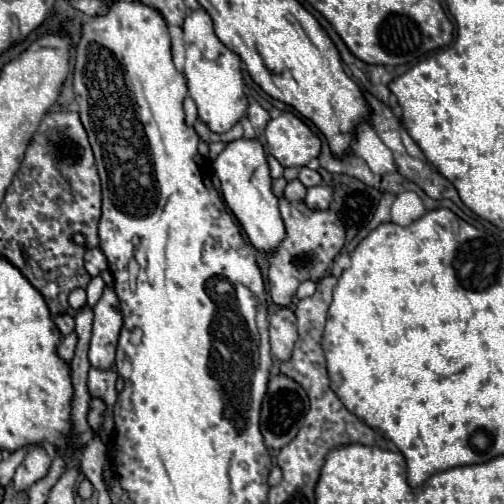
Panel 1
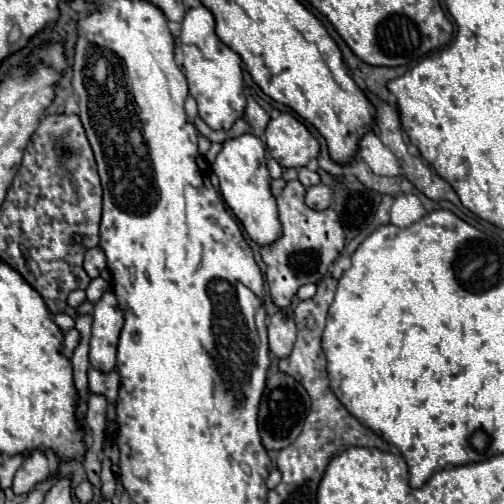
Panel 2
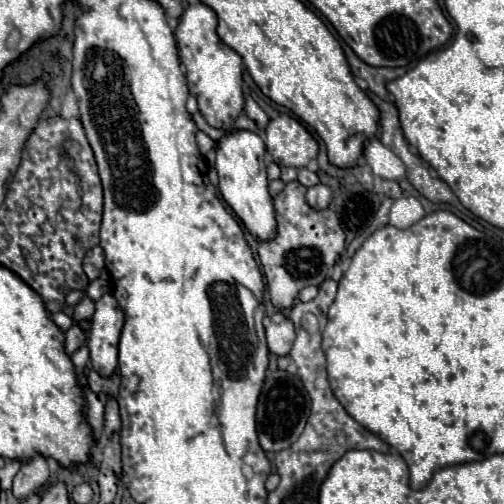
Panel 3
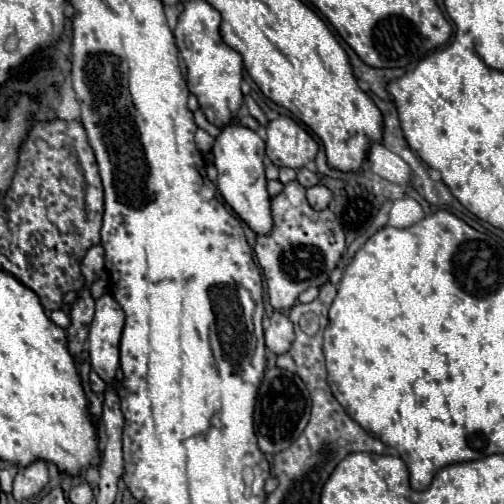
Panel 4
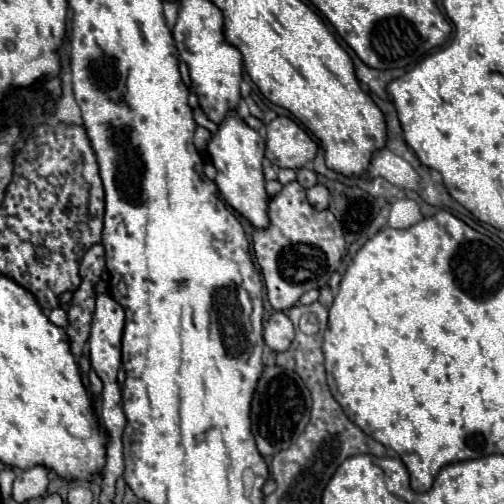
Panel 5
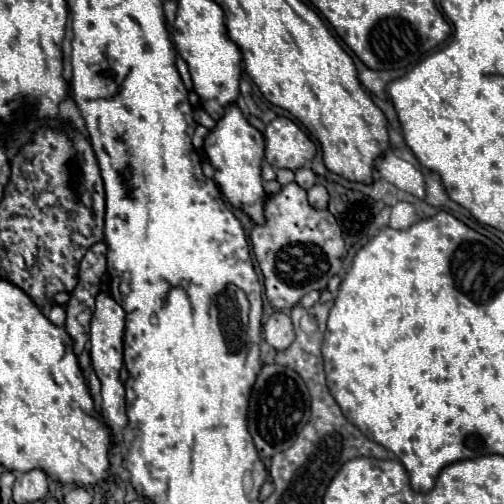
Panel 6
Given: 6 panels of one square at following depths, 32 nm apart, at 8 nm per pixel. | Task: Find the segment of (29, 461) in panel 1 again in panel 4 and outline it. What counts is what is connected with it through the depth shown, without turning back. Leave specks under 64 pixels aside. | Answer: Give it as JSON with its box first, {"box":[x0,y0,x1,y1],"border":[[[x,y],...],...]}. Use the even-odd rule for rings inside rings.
{"box":[12,460,48,502],"border":[[[36,460],[26,468],[18,468],[12,494],[18,502],[22,502],[38,496],[46,484],[48,484],[48,466],[44,460]]]}

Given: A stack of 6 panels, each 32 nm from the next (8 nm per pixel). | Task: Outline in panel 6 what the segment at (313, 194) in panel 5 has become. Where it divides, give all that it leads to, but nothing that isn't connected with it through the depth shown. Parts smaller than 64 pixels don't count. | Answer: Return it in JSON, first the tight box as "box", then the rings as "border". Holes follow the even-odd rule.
{"box":[308,184,328,210],"border":[[[320,184],[312,186],[312,188],[308,190],[308,202],[310,202],[316,210],[324,210],[324,208],[328,206],[328,190],[326,190],[324,186],[320,186]]]}

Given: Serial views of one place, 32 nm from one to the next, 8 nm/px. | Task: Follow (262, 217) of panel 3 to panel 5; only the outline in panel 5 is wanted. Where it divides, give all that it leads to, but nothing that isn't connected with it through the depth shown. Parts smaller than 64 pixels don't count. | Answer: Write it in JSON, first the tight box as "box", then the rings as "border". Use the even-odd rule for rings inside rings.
{"box":[208,112,268,228],"border":[[[232,112],[228,118],[220,124],[218,134],[212,136],[212,142],[208,144],[208,154],[212,156],[212,162],[218,170],[216,186],[224,200],[240,212],[252,228],[268,228],[268,194],[264,190],[264,172],[262,172],[262,160],[264,160],[264,140],[256,130],[246,126],[242,118]]]}

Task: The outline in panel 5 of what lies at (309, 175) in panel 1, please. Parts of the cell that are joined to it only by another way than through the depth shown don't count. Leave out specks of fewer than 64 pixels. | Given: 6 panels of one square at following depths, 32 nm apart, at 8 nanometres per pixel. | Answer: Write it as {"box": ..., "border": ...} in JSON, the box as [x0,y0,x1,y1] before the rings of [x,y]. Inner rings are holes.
{"box":[296,168,318,188],"border":[[[298,168],[296,174],[298,174],[296,180],[298,180],[304,188],[312,188],[312,186],[318,182],[318,174],[312,172],[312,170],[308,170],[308,168]]]}

